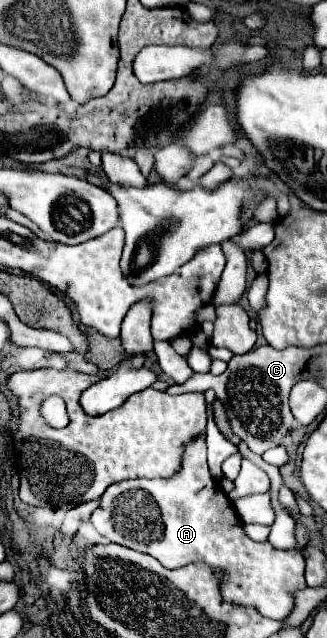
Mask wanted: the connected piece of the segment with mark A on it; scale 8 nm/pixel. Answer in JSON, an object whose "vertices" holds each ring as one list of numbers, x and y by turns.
{"vertices":[[204,436,186,444,182,466,172,478,136,478,112,484,90,520,100,536,150,554,166,568,192,562,208,564,222,578,220,594,226,602,252,606,264,618,286,620,294,610,294,592,306,588,302,552,276,550,270,542,254,542,246,536,234,504,210,474]]}

